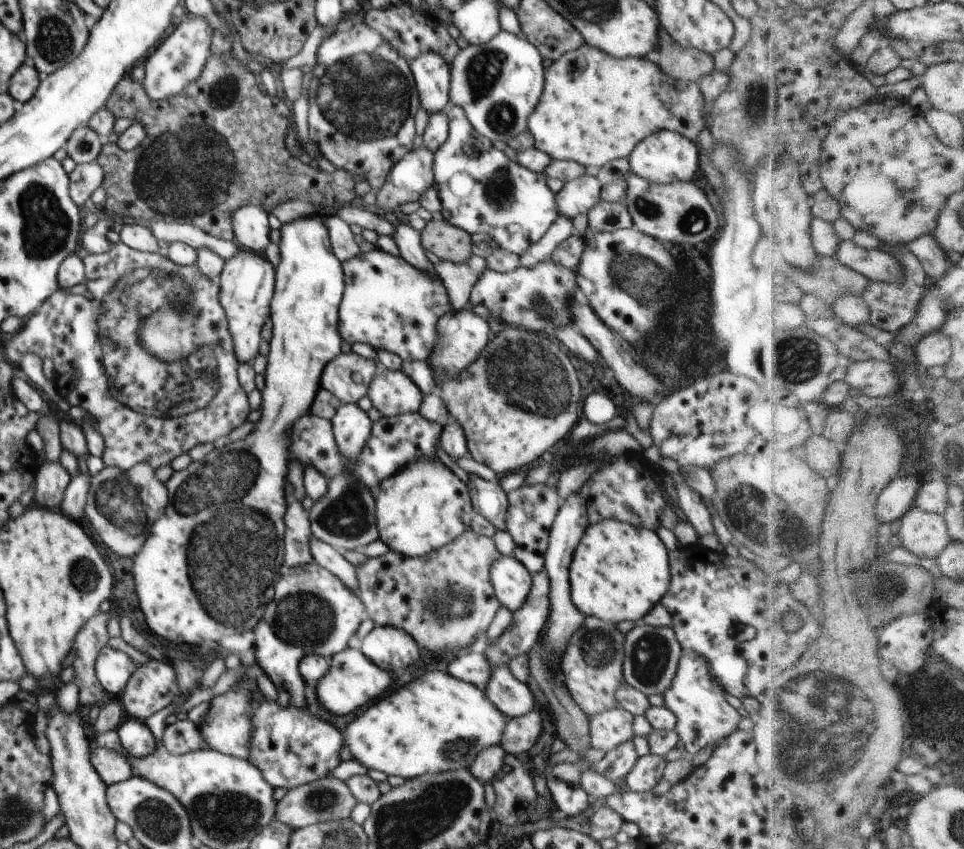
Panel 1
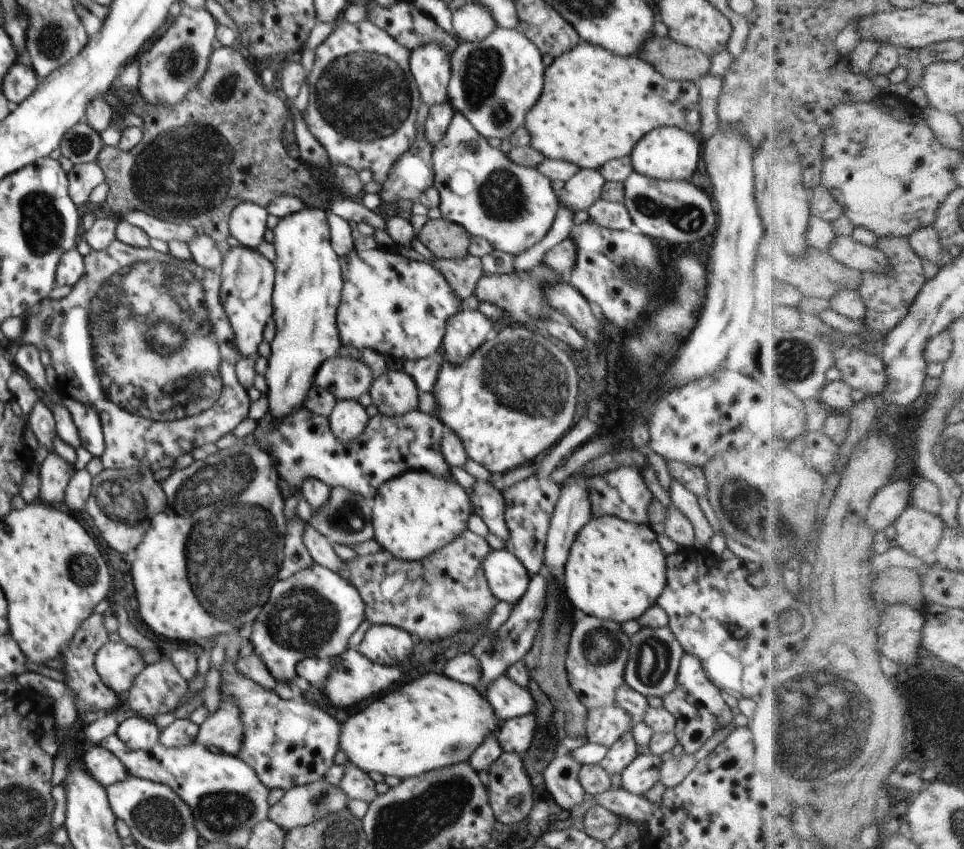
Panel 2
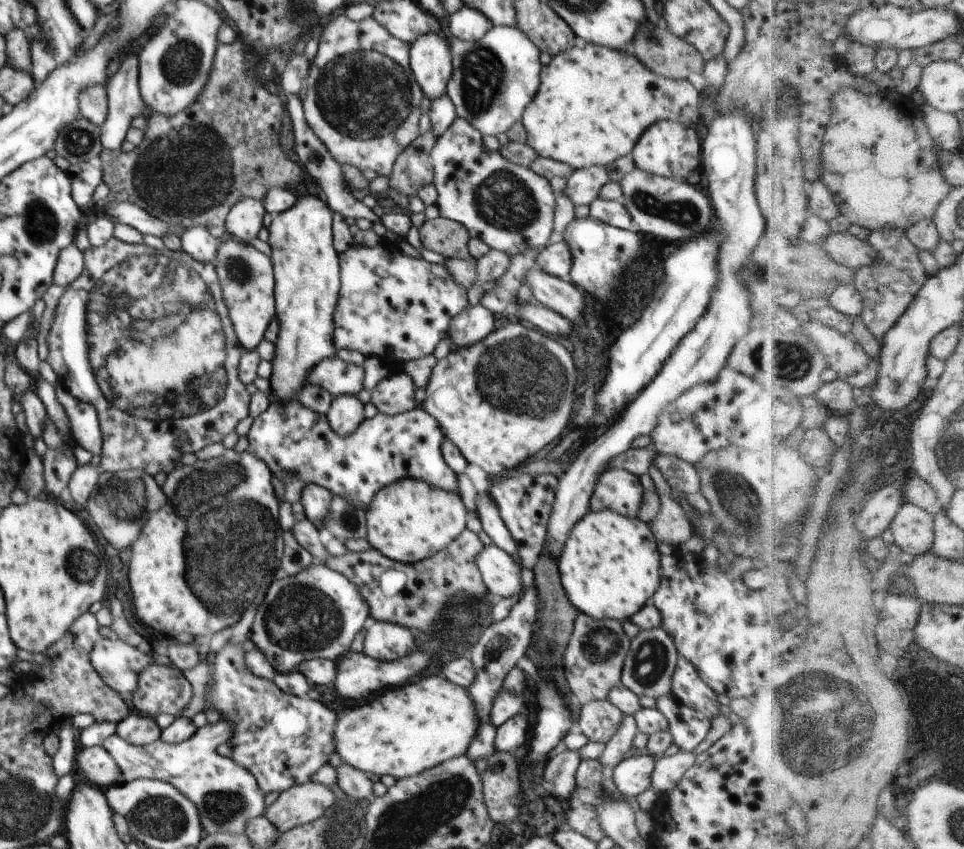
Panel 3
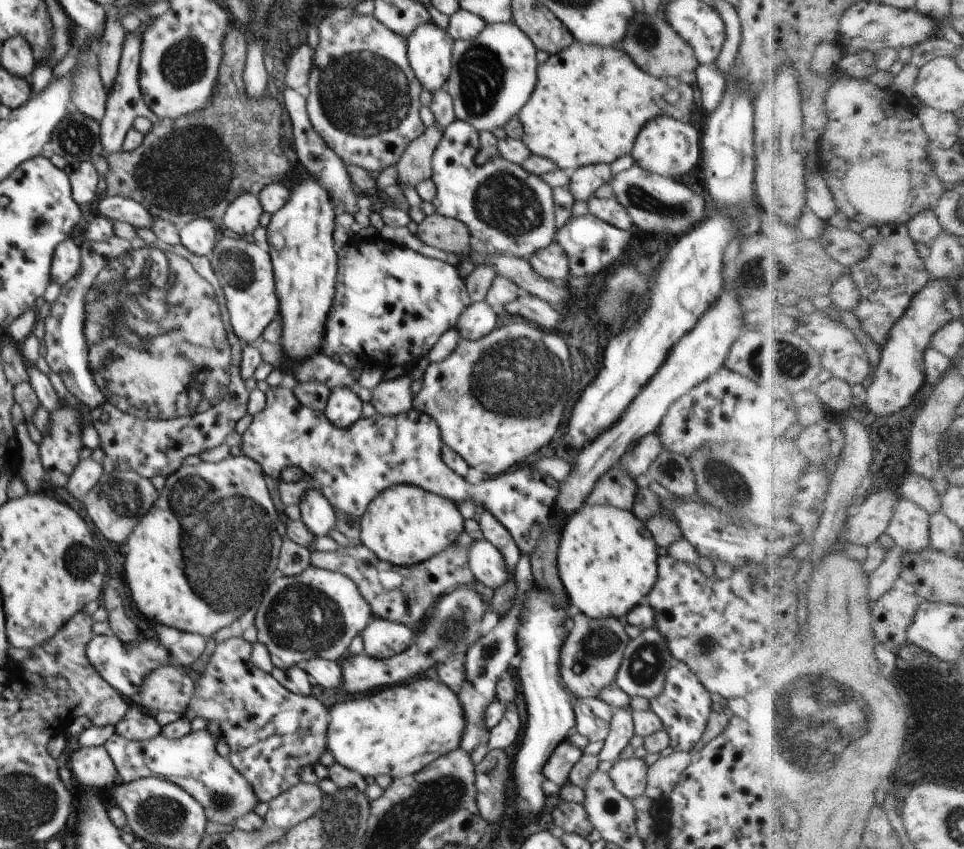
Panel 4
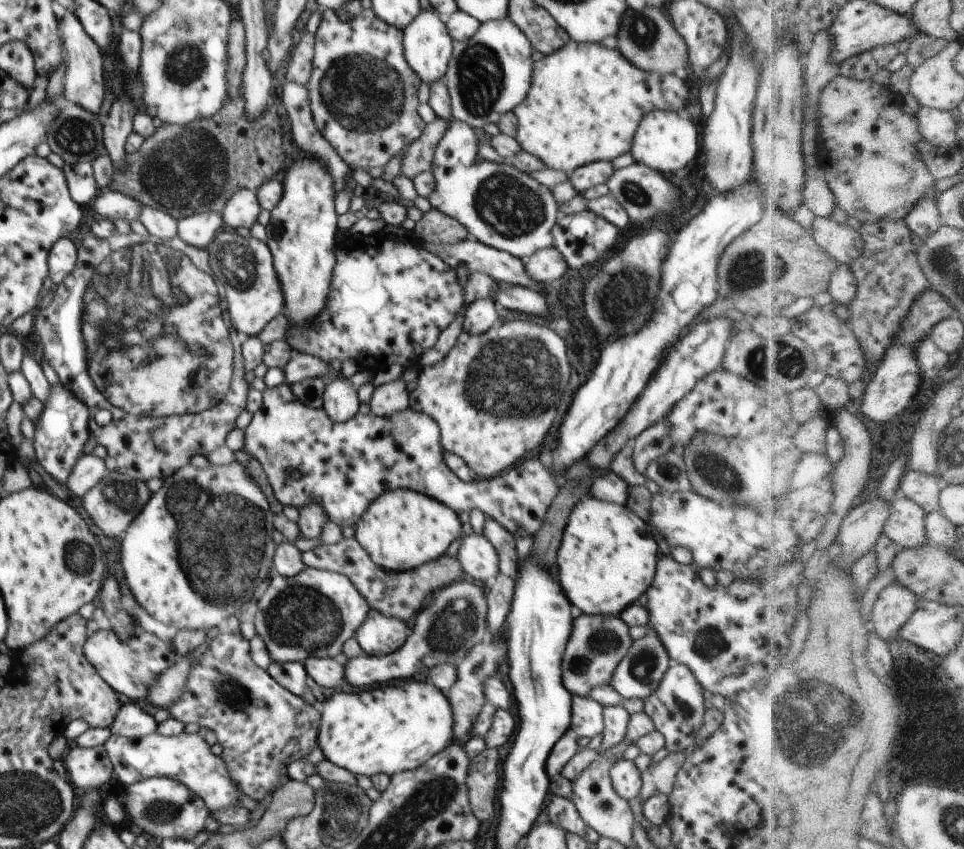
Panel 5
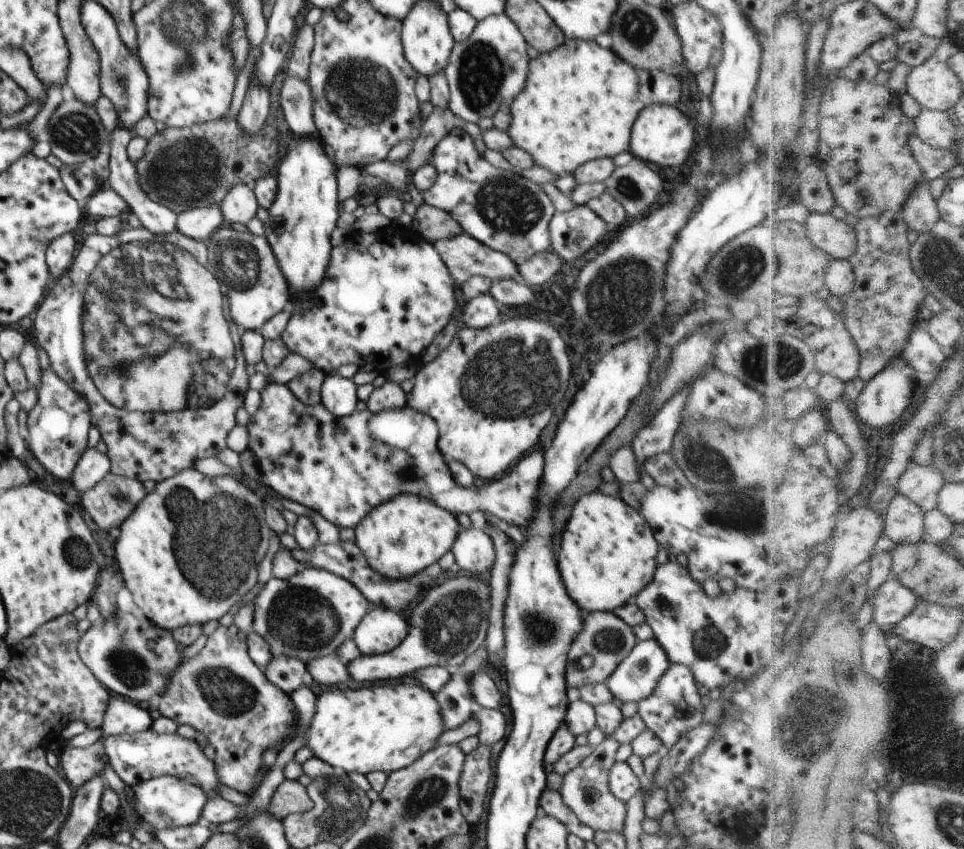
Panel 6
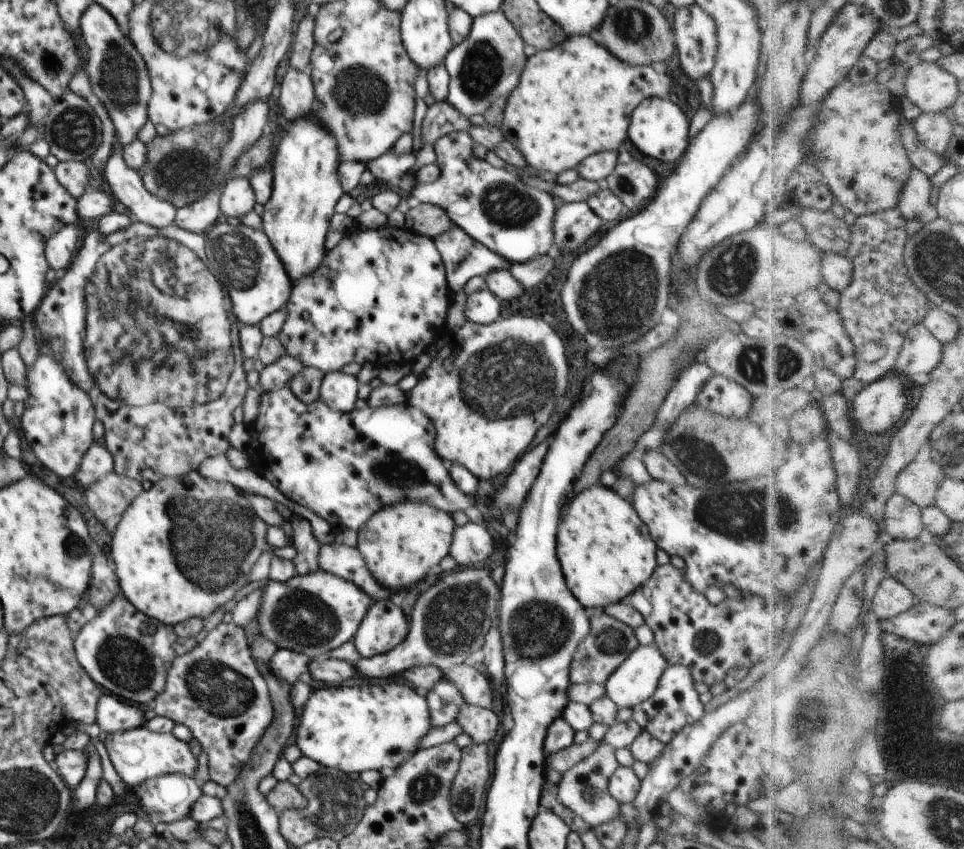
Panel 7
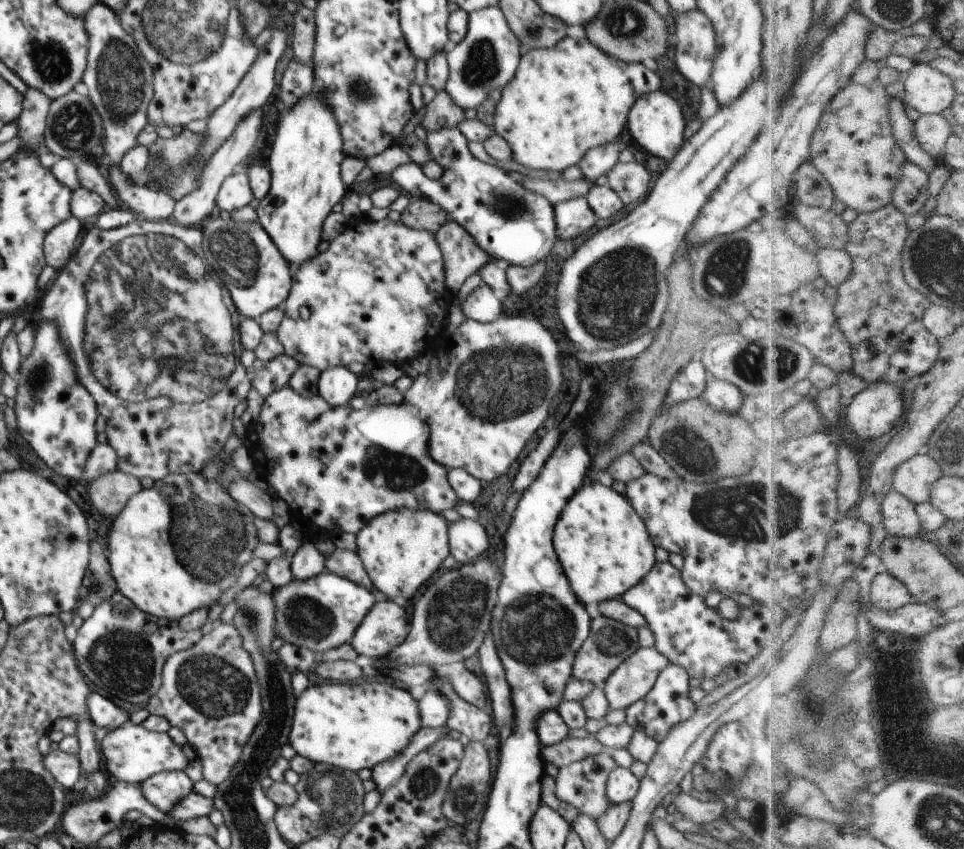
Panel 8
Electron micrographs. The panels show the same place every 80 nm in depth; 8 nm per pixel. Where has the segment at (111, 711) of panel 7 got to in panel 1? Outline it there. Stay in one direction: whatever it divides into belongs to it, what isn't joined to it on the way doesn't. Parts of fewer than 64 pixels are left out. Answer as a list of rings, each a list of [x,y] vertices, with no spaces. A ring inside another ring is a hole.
[[[130,718],[122,722],[116,731],[123,750],[130,757],[143,759],[151,755],[157,748],[156,740],[145,722]]]

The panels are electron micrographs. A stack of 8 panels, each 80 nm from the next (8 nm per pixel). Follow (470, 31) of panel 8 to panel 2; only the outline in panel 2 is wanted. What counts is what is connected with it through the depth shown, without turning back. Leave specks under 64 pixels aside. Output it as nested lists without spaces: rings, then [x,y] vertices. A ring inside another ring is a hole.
[[[496,27],[484,40],[462,41],[451,54],[451,77],[448,102],[460,111],[485,139],[510,138],[519,126],[525,124],[525,114],[536,104],[543,89],[545,67],[538,47],[516,29]]]

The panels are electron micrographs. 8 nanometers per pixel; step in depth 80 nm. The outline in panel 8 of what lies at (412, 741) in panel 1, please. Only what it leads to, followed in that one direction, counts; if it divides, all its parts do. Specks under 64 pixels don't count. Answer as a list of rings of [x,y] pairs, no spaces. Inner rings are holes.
[[[366,677],[363,683],[324,683],[313,679],[301,696],[296,698],[289,743],[298,755],[314,763],[330,764],[342,770],[358,772],[373,769],[384,761],[396,758],[422,728],[418,701],[409,690],[398,688],[387,679]]]

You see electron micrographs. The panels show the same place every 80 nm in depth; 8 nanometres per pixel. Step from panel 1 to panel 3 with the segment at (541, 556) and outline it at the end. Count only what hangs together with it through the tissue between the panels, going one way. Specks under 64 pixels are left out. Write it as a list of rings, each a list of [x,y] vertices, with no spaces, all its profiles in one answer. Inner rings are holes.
[[[550,473],[537,476],[518,474],[510,475],[498,486],[490,484],[490,490],[488,490],[497,502],[502,520],[516,543],[518,562],[523,568],[530,569],[532,572],[545,548],[549,514],[553,509],[558,483],[557,477]]]

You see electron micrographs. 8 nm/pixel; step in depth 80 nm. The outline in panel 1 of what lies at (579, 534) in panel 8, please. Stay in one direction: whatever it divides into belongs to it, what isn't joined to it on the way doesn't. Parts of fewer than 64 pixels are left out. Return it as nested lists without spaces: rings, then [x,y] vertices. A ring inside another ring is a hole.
[[[604,519],[587,526],[573,554],[569,581],[572,602],[586,617],[596,617],[613,625],[622,621],[637,624],[668,592],[671,581],[669,551],[656,531]]]

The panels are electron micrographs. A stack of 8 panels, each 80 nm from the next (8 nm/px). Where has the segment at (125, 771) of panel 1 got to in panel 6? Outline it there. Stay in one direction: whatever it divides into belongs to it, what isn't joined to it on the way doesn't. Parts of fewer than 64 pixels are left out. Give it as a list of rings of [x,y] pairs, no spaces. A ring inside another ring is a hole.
[[[101,741],[89,747],[68,746],[62,751],[58,755],[60,772],[72,786],[81,787],[98,775],[104,777],[108,758]]]

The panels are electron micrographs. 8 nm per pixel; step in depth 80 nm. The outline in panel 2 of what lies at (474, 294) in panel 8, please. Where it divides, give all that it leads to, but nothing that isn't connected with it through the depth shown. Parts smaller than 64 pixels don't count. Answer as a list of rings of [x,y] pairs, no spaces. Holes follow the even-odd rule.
[[[478,309],[474,310],[460,310],[454,313],[446,321],[444,338],[442,339],[441,346],[444,347],[444,355],[440,358],[441,363],[448,362],[453,365],[459,365],[468,360],[477,351],[482,344],[493,334],[492,321],[486,318]]]

